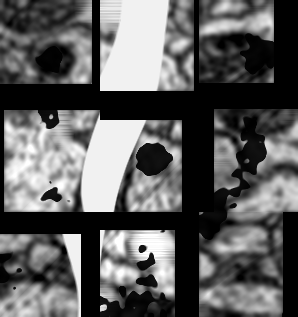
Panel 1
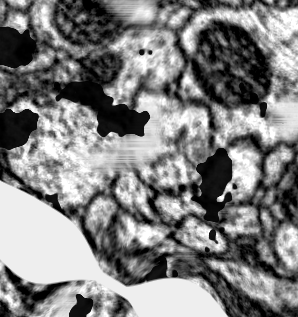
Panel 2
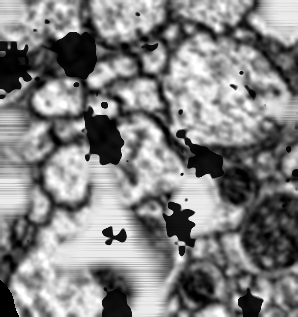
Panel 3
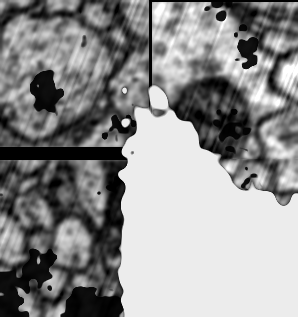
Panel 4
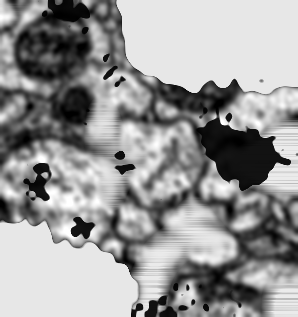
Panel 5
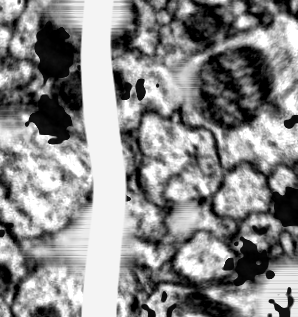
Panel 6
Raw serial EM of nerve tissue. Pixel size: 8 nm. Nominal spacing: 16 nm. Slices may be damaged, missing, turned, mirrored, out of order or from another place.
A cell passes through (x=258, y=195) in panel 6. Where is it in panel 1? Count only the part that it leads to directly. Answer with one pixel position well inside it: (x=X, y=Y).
(x=284, y=202)

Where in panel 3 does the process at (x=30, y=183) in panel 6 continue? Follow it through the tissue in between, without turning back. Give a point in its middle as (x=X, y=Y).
(x=220, y=93)

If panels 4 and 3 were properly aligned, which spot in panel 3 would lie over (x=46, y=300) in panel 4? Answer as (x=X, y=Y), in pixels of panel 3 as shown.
(x=120, y=110)

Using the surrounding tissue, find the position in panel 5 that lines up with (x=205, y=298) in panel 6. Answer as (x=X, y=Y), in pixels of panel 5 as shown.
(x=226, y=283)

